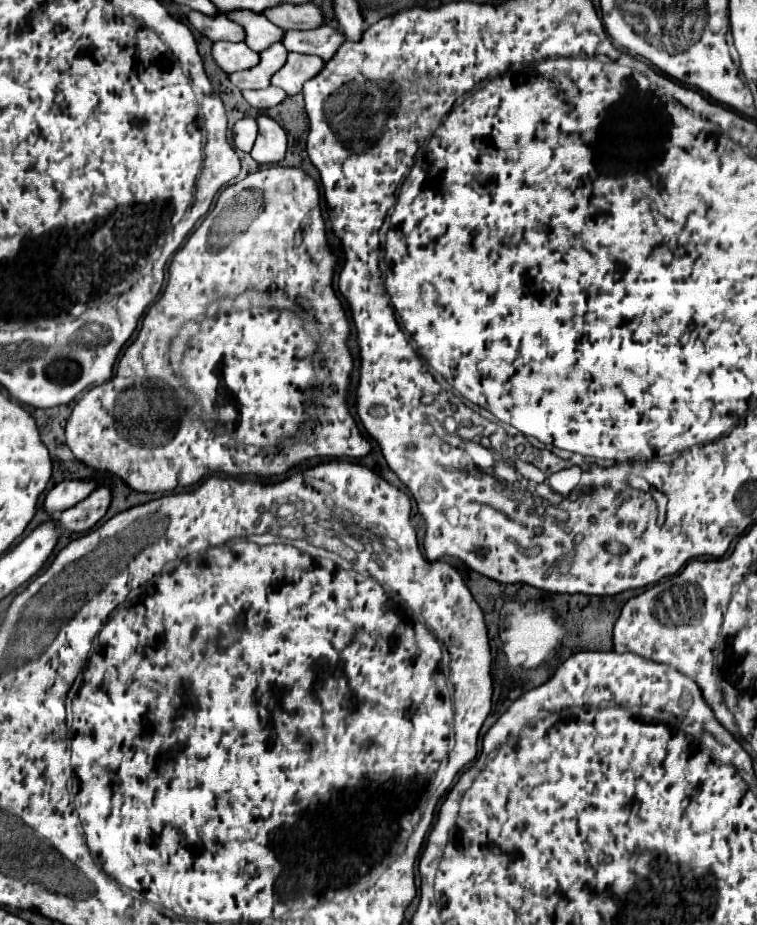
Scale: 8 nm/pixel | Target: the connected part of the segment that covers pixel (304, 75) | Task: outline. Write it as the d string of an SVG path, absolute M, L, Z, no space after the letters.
M288 53L286 65L278 73L274 73L270 83L284 89L288 95L296 95L302 91L304 81L312 79L322 67L324 67L324 61L320 57Z

